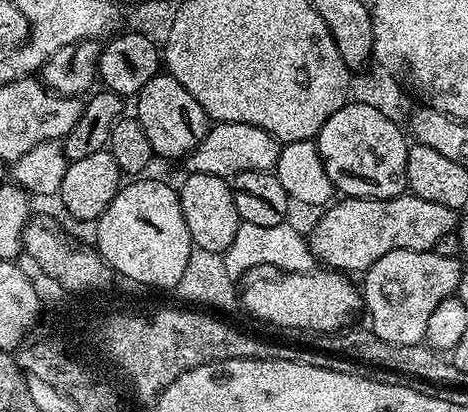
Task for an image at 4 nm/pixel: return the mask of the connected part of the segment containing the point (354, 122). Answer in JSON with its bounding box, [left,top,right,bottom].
[315,100,408,199]

